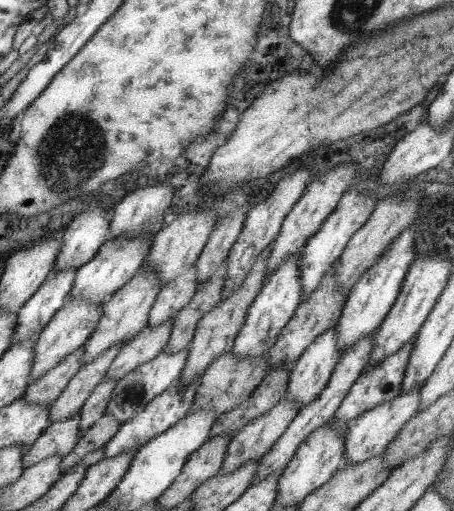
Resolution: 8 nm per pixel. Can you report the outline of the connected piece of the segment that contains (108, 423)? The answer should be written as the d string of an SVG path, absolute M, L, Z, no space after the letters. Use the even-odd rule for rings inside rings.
M105 414L98 419L96 423L86 432L79 435L77 444L74 449L65 455L61 461L61 473L67 473L71 467L81 462L84 455L88 455L91 451L98 449L108 443L112 436L120 429L121 423L114 418Z

